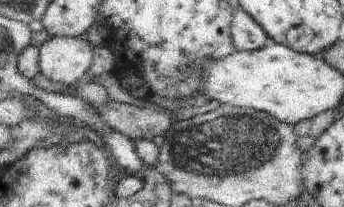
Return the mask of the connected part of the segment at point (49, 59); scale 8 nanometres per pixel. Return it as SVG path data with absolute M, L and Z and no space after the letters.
M87 35L81 37L51 37L40 47L39 67L40 73L49 81L73 87L85 81L87 71L93 67L93 45Z

